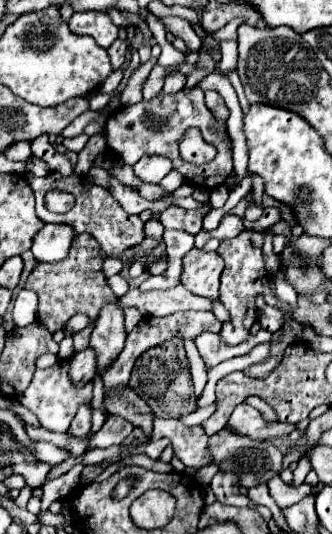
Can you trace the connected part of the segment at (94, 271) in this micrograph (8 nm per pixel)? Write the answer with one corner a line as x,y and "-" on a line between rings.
81,233
75,237
69,257
63,259
61,263
39,263
29,275
25,287
33,289
39,295
37,319
41,321
41,325
45,325
51,333
55,333
57,329
63,329
69,317
77,313
87,315
93,325
101,305
117,301
107,283
107,278
101,273
101,267
103,267
101,245
97,245
97,239
89,237
89,233

